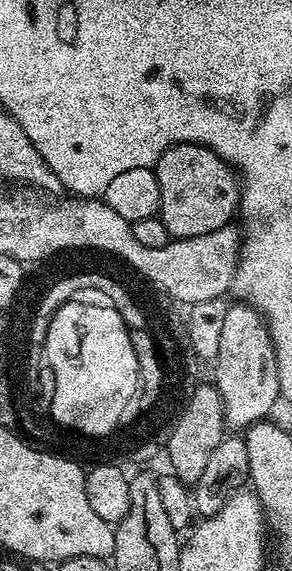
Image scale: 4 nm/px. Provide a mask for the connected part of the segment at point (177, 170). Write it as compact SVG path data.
M173 144L158 158L154 165L158 178L158 194L160 195L160 211L158 217L165 224L169 237L185 240L198 234L210 234L210 230L218 230L229 223L233 215L237 215L240 206L240 177L235 168L201 144Z

